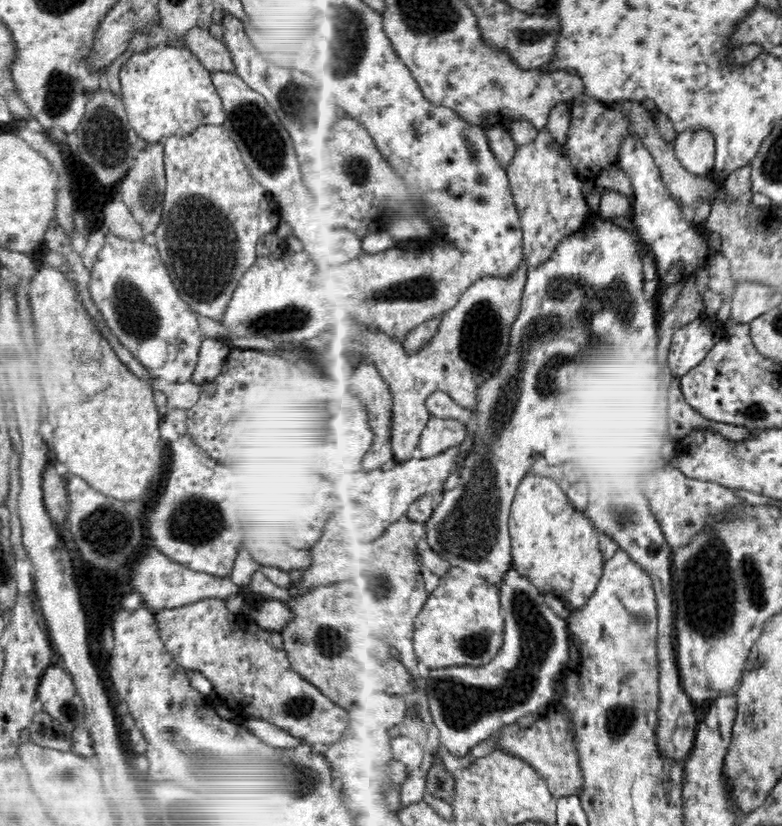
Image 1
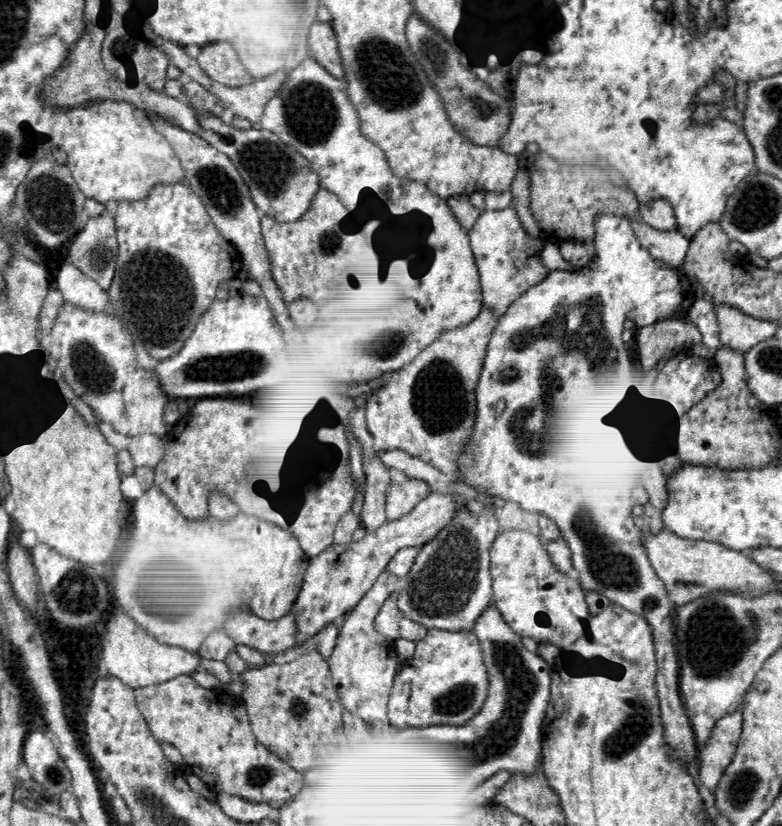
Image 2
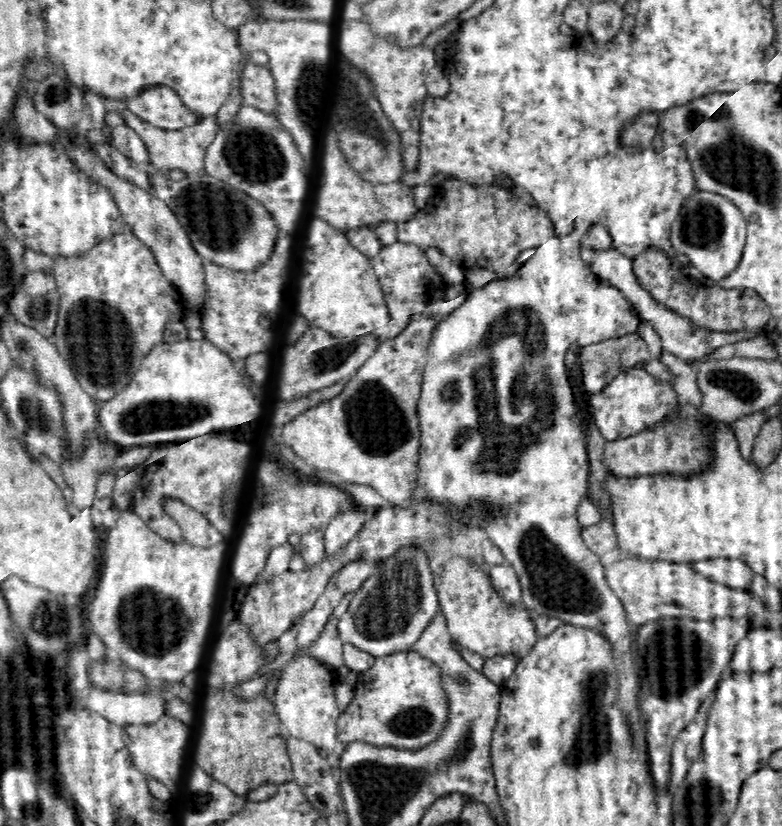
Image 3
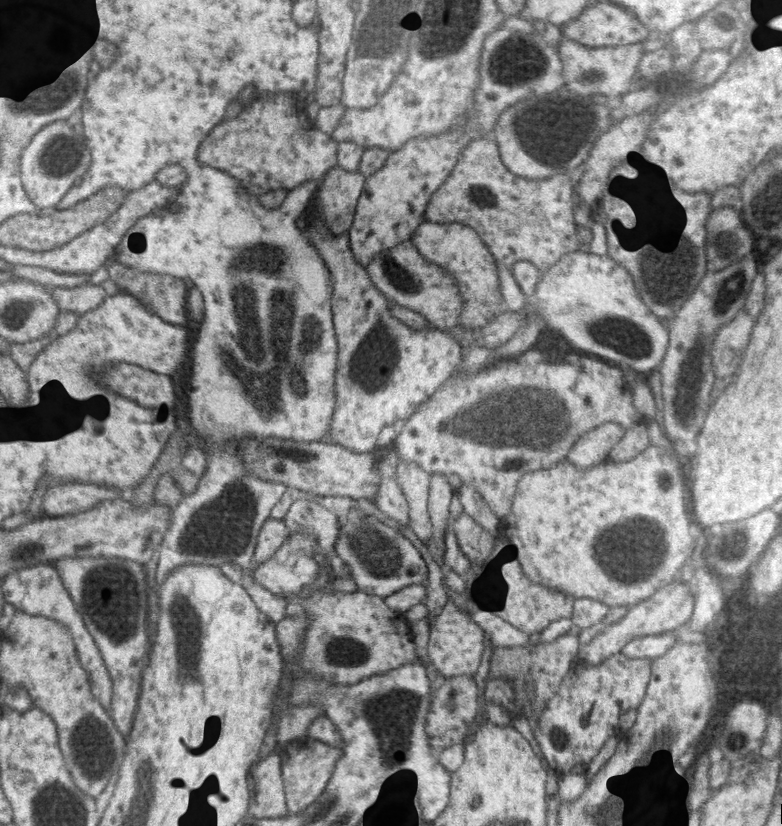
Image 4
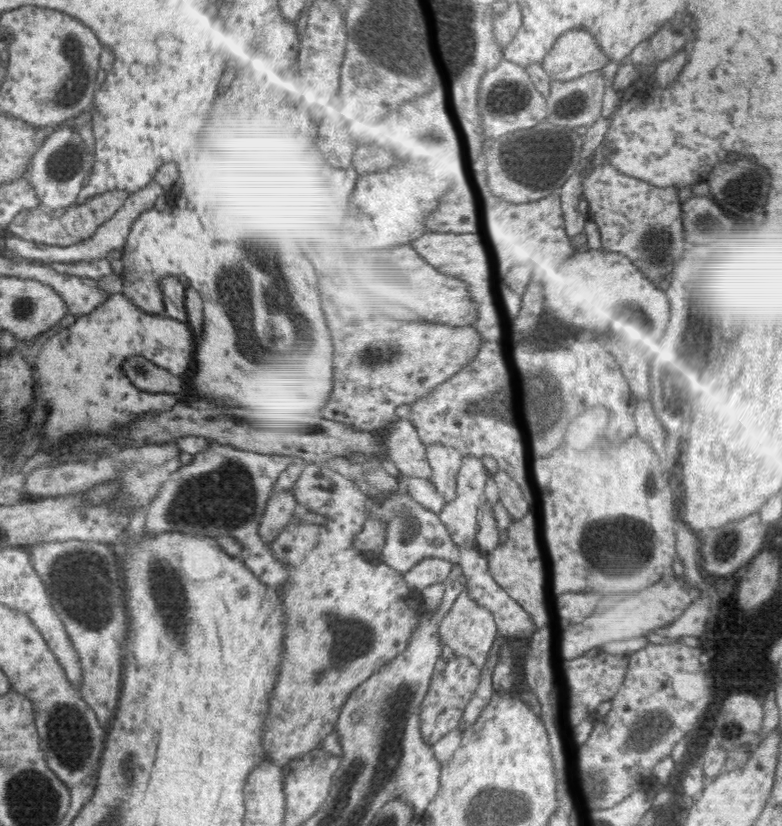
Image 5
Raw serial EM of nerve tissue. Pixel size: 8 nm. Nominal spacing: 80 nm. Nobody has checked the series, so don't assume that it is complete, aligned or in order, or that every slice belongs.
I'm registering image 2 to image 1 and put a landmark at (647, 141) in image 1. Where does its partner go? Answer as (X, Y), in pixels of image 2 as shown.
(611, 205)

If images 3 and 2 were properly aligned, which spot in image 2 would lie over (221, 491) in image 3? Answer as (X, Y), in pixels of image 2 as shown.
(240, 455)

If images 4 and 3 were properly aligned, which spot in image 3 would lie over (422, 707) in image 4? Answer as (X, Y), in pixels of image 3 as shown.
(346, 778)

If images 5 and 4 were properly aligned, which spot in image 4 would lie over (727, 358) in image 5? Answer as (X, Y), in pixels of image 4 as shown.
(727, 383)

